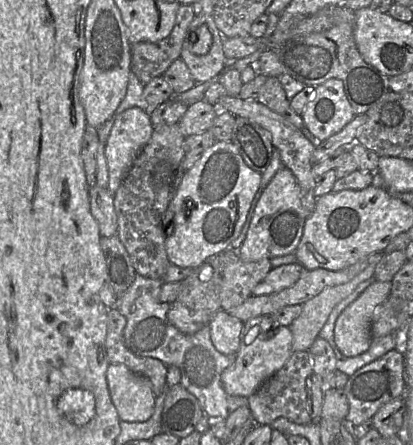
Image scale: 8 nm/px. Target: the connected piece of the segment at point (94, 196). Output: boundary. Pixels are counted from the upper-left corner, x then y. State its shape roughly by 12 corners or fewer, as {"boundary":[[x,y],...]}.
{"boundary":[[89,187],[90,212],[101,237],[118,233],[114,195]]}

